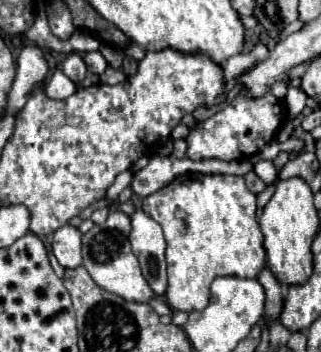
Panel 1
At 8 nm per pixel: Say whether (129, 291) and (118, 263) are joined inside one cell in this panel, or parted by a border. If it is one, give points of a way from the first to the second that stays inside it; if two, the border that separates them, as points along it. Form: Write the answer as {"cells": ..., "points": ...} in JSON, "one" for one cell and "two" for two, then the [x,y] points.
{"cells":"one","points":[[126,277]]}

